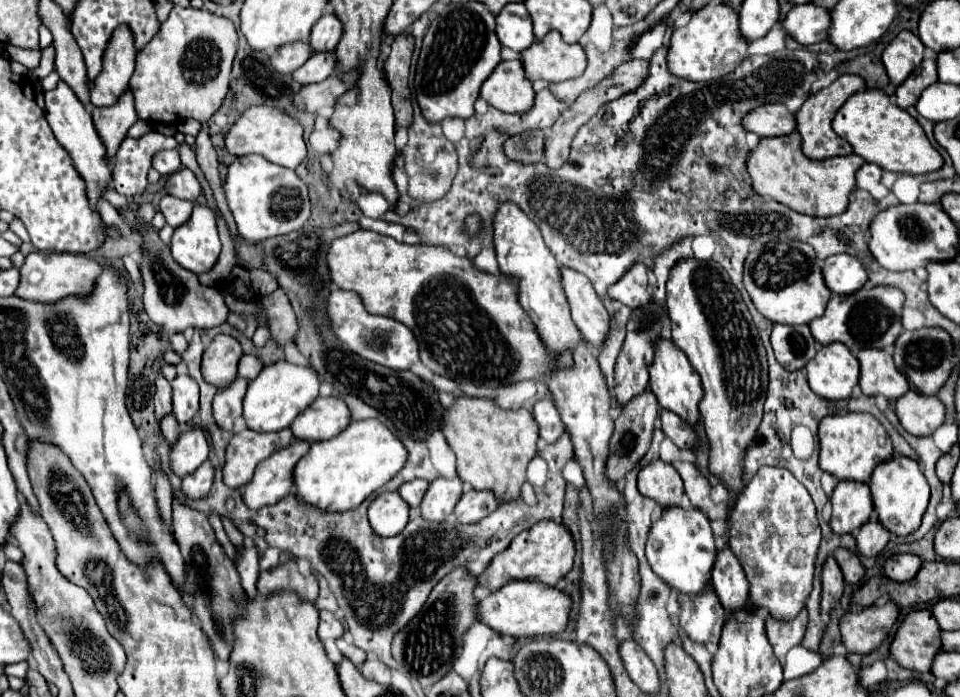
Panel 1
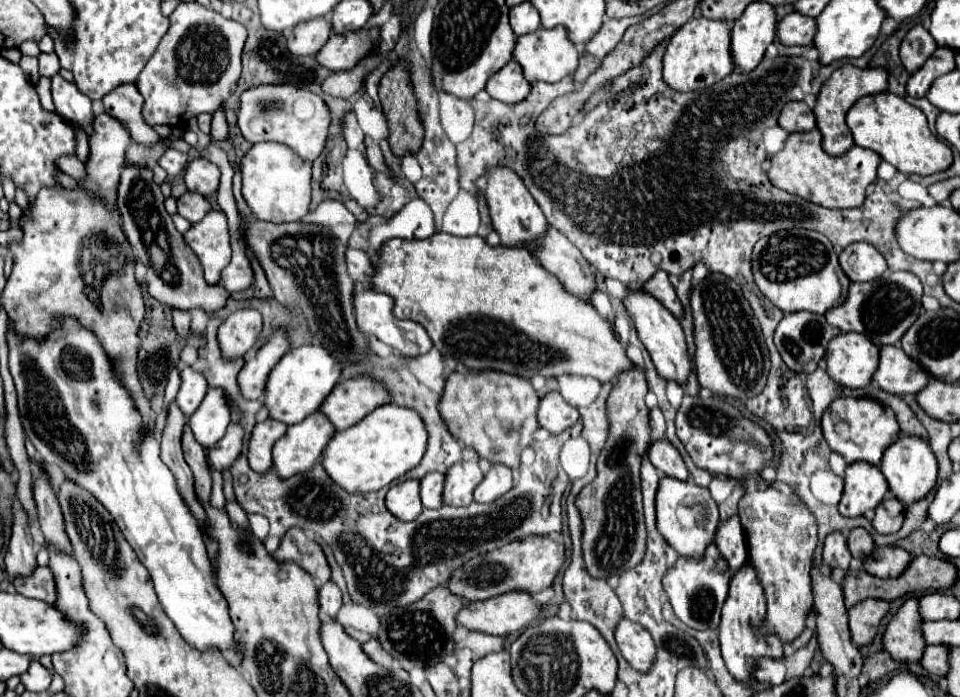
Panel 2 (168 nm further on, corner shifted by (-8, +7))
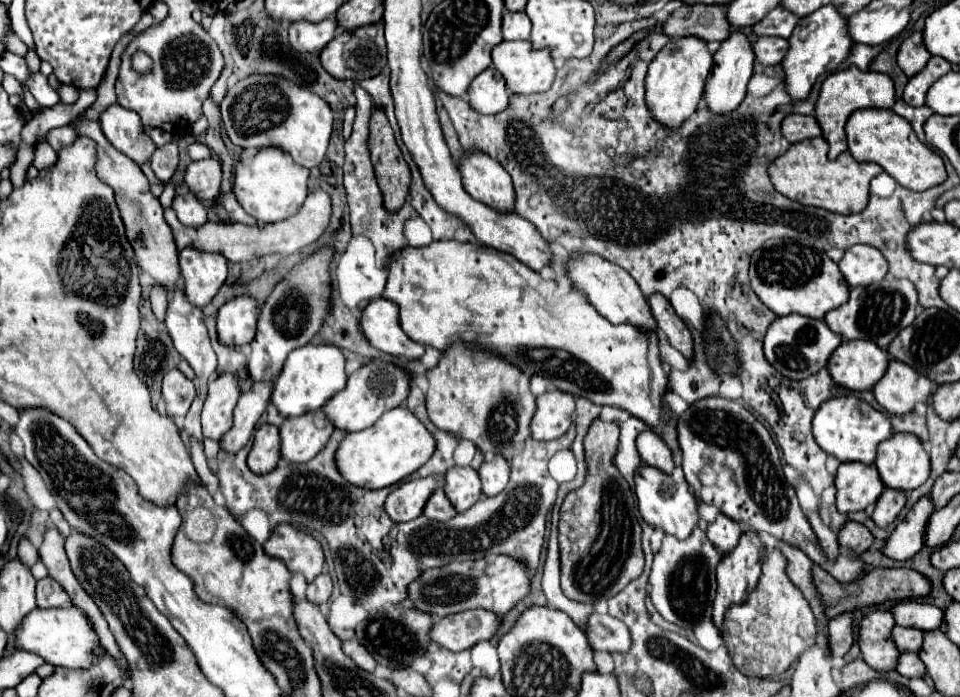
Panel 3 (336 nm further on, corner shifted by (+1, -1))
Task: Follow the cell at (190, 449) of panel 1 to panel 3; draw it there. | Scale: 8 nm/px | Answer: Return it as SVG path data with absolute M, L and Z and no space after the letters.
M221 374L209 380L209 392L201 412L203 436L219 440L233 422L233 408L239 398L239 382L233 374Z

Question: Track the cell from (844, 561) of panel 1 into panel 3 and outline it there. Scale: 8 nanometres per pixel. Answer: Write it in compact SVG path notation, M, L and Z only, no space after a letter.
M847 522L839 532L839 544L843 548L853 550L857 556L861 556L871 546L871 542L873 536L869 534L869 530L857 522Z

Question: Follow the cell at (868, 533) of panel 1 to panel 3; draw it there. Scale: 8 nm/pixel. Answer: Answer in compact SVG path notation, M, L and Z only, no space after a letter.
M885 488L885 492L875 502L871 518L879 528L887 528L899 516L903 506L905 506L905 492L893 492L891 488Z

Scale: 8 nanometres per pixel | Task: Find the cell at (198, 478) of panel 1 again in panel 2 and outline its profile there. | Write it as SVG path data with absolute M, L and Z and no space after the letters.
M240 422L230 424L224 438L218 440L218 444L214 444L208 452L208 464L212 464L214 468L218 468L220 472L230 468L232 462L238 458L238 454L242 452L242 440L244 440L244 428Z

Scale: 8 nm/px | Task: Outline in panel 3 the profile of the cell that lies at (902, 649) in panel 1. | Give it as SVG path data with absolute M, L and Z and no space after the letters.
M875 610L861 622L859 648L863 660L879 672L895 670L899 662L901 652L893 642L893 628L895 618L889 610Z

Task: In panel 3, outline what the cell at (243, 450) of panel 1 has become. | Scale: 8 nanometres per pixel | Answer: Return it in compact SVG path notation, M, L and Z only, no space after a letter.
M263 424L255 436L253 446L247 456L247 466L255 474L271 472L279 462L279 428Z

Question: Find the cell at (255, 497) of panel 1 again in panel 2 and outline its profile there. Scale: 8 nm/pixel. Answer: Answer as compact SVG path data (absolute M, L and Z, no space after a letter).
M320 410L314 416L306 416L302 424L288 426L288 432L274 446L274 468L278 476L290 478L310 470L334 434L336 428Z

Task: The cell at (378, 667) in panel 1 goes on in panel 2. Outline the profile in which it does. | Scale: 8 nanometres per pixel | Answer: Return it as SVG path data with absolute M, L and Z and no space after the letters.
M368 640L362 644L362 650L368 654L370 660L374 660L376 664L384 666L384 668L390 668L392 666L392 656L376 642L376 640Z

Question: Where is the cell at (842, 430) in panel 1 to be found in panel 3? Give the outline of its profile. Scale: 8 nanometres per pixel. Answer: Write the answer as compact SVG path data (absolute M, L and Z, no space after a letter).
M841 396L841 398L827 400L827 404L821 406L813 418L815 442L827 454L835 456L839 462L873 464L879 442L887 440L891 434L893 434L893 430L891 430L889 418L855 396Z

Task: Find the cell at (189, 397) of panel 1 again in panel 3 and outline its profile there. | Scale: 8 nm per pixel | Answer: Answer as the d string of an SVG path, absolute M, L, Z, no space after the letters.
M171 370L165 374L165 380L163 380L163 398L167 402L169 418L185 416L195 398L195 386L179 370Z

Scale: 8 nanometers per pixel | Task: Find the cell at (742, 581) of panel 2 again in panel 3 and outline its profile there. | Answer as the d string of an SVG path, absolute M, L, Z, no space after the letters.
M743 532L737 548L729 552L729 556L723 556L721 564L717 566L717 598L713 602L713 624L719 630L719 634L723 634L721 626L723 626L725 612L735 604L745 602L757 586L757 580L761 576L761 570L759 570L761 568L761 548L763 544L757 532Z

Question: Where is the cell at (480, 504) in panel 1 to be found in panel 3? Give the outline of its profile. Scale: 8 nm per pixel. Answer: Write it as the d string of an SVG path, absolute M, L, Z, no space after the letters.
M493 456L493 460L483 462L479 468L479 478L485 496L497 496L505 490L509 482L509 464L503 456Z

